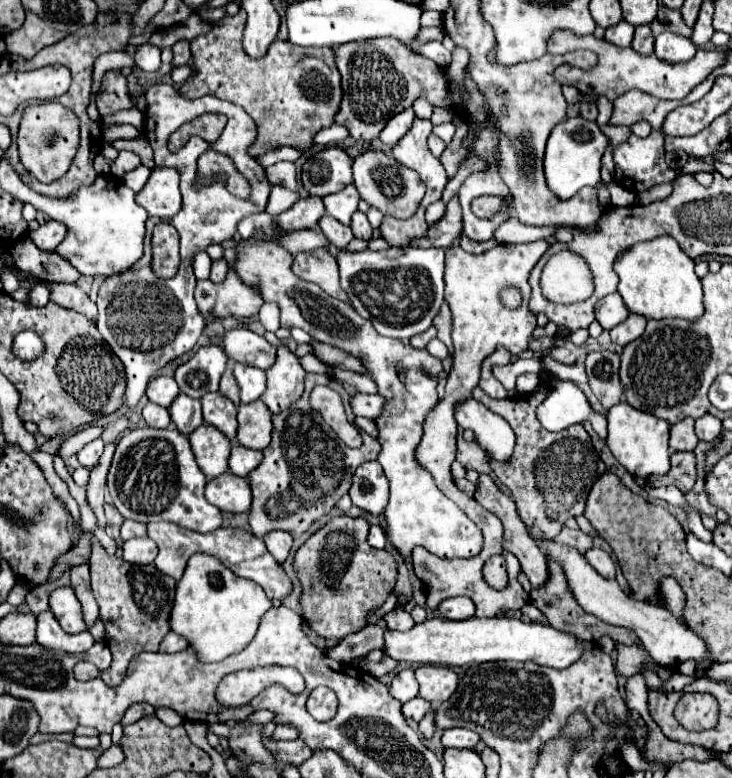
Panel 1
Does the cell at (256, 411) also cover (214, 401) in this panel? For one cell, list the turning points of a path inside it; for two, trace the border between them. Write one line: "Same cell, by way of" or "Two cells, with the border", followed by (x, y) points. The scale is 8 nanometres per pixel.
Two cells, with the border (236, 441), (236, 433), (238, 428), (238, 422), (236, 417), (238, 414), (238, 407)

